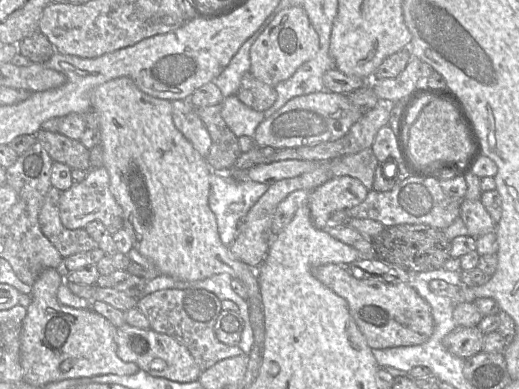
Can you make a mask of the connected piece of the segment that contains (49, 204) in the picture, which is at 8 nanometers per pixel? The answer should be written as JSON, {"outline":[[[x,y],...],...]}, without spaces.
{"outline":[[[51,186],[39,211],[38,222],[44,236],[63,258],[99,248],[86,229],[70,230],[63,226],[59,214],[60,195],[61,191]]]}

